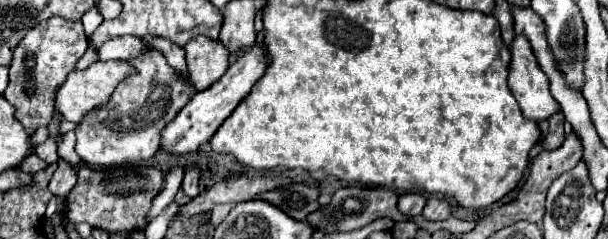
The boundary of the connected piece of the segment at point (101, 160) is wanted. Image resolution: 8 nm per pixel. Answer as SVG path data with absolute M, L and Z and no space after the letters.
M156 49L130 61L138 73L124 79L110 101L100 109L90 111L76 129L76 153L92 167L112 167L122 163L142 165L160 149L160 133L176 113L196 93L192 83L186 83Z

